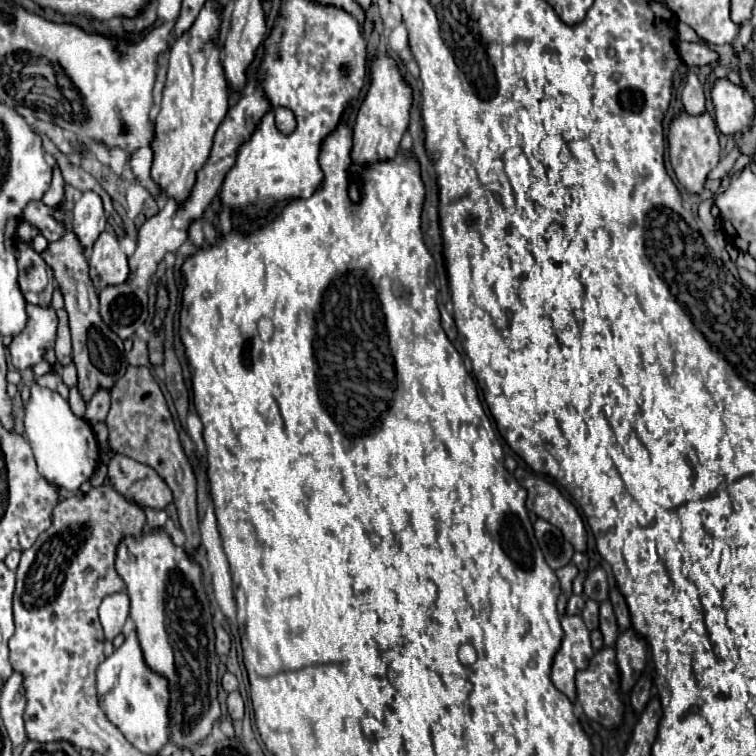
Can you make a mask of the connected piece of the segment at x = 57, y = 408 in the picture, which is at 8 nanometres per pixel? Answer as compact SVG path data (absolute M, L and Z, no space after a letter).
M31 387L31 399L25 405L25 435L33 449L39 473L59 489L77 491L99 465L99 447L89 423L75 417L69 403L47 387Z

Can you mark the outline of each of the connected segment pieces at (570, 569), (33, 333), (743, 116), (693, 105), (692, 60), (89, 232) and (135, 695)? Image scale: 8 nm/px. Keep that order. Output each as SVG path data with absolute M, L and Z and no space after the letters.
M569 563L567 567L561 567L559 571L555 571L557 577L559 577L559 585L561 585L561 595L559 595L559 601L557 601L557 609L559 613L563 615L565 613L565 607L567 607L567 601L571 597L571 585L573 585L573 579L577 577L577 567L573 563Z
M27 303L27 315L29 315L29 323L25 331L13 337L11 345L7 347L11 365L17 371L25 371L35 363L39 363L45 357L45 351L55 347L55 339L57 339L59 317L53 305L39 307Z
M717 79L711 87L711 101L715 107L715 121L721 133L733 135L751 127L755 113L753 97L729 79Z
M689 73L689 77L687 77L687 85L681 93L681 101L683 101L683 107L689 115L703 115L705 113L705 93L703 93L699 79L693 73Z
M680 42L677 48L682 61L688 66L704 66L710 62L710 58L717 56L711 49L699 43Z
M85 191L73 207L73 233L77 235L85 253L91 251L95 239L105 229L105 221L101 197L93 191Z
M135 631L125 637L125 643L115 649L97 669L97 695L105 715L125 739L145 755L155 755L167 739L167 679L155 675L145 663Z

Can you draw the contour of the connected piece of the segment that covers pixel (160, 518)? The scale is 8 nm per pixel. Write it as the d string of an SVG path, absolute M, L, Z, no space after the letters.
M145 509L147 515L147 529L163 529L167 521L165 511L155 511L155 509Z

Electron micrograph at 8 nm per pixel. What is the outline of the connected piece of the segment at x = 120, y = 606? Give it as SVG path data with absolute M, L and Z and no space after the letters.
M121 591L121 593L107 595L101 603L99 617L101 617L103 631L105 631L105 639L113 641L123 631L123 625L129 617L129 597L127 597L127 593Z

